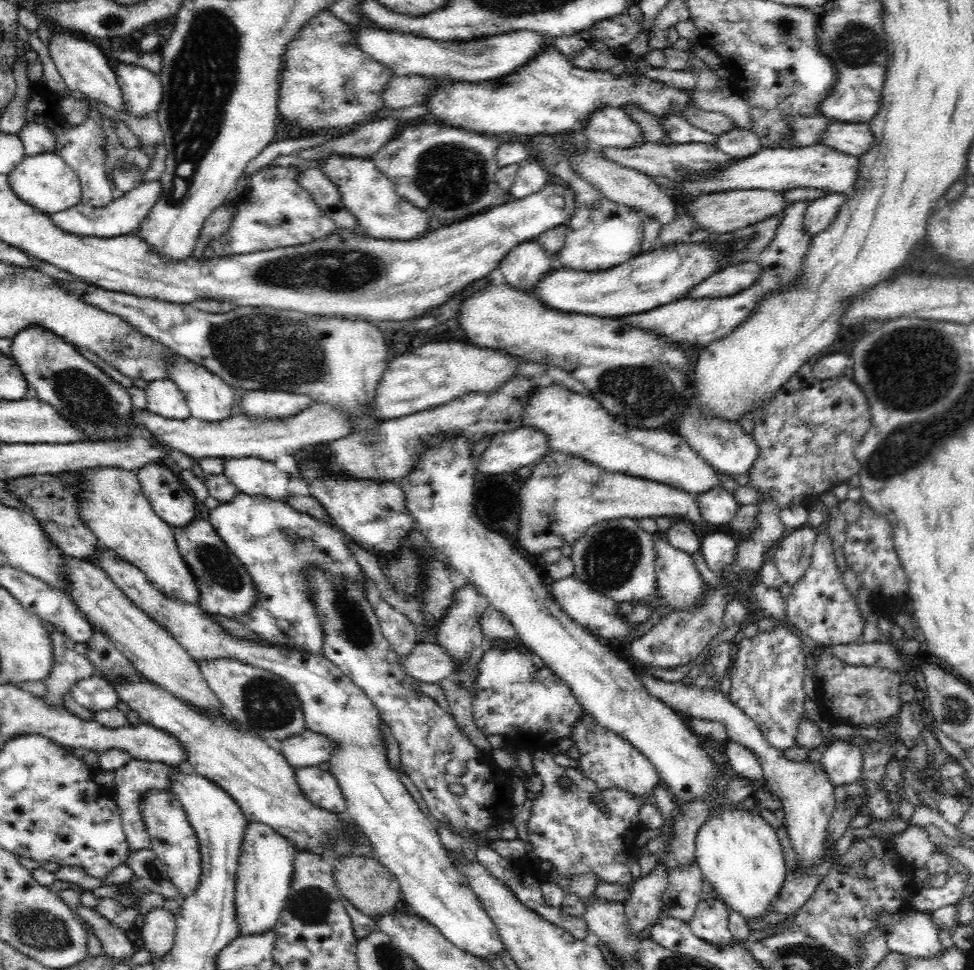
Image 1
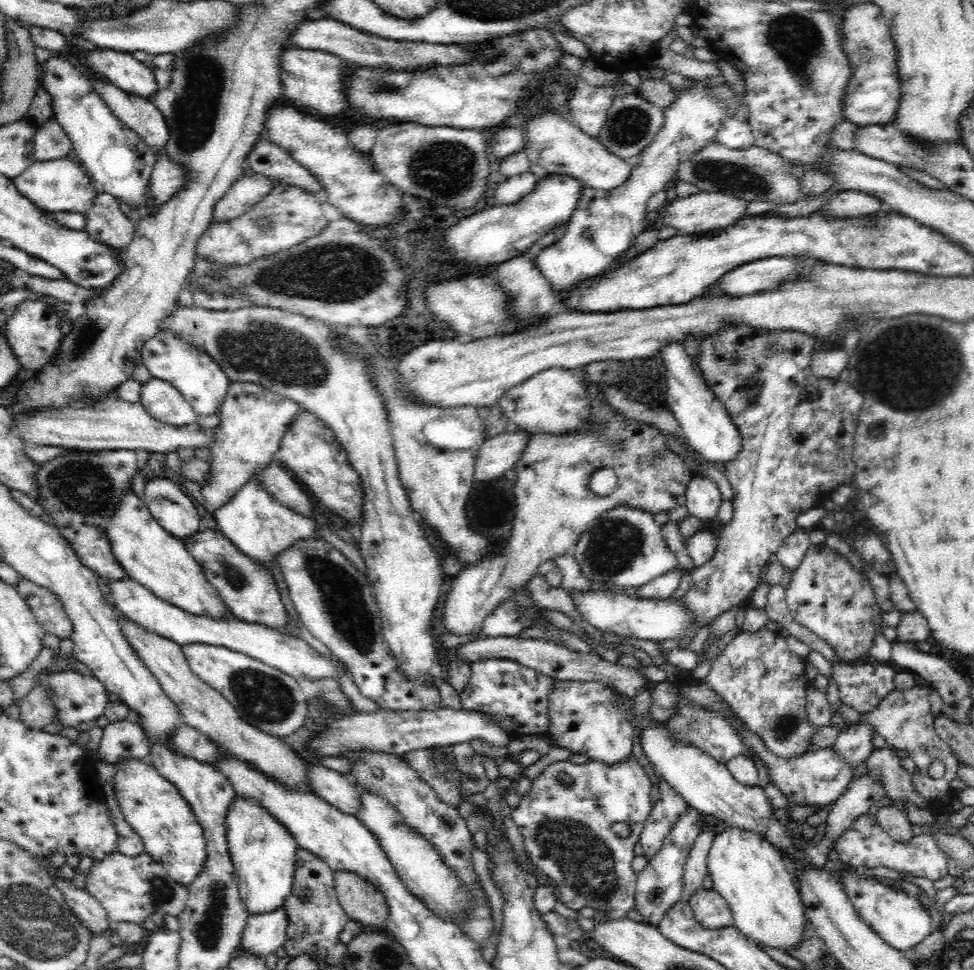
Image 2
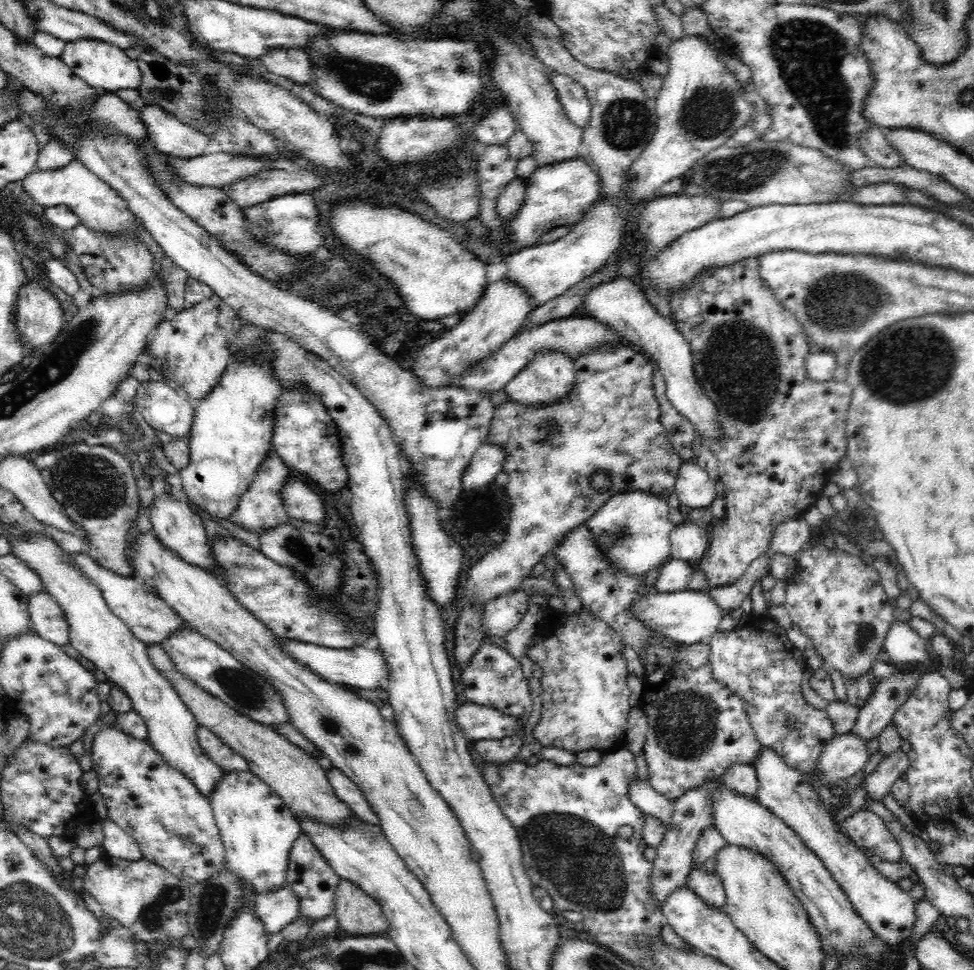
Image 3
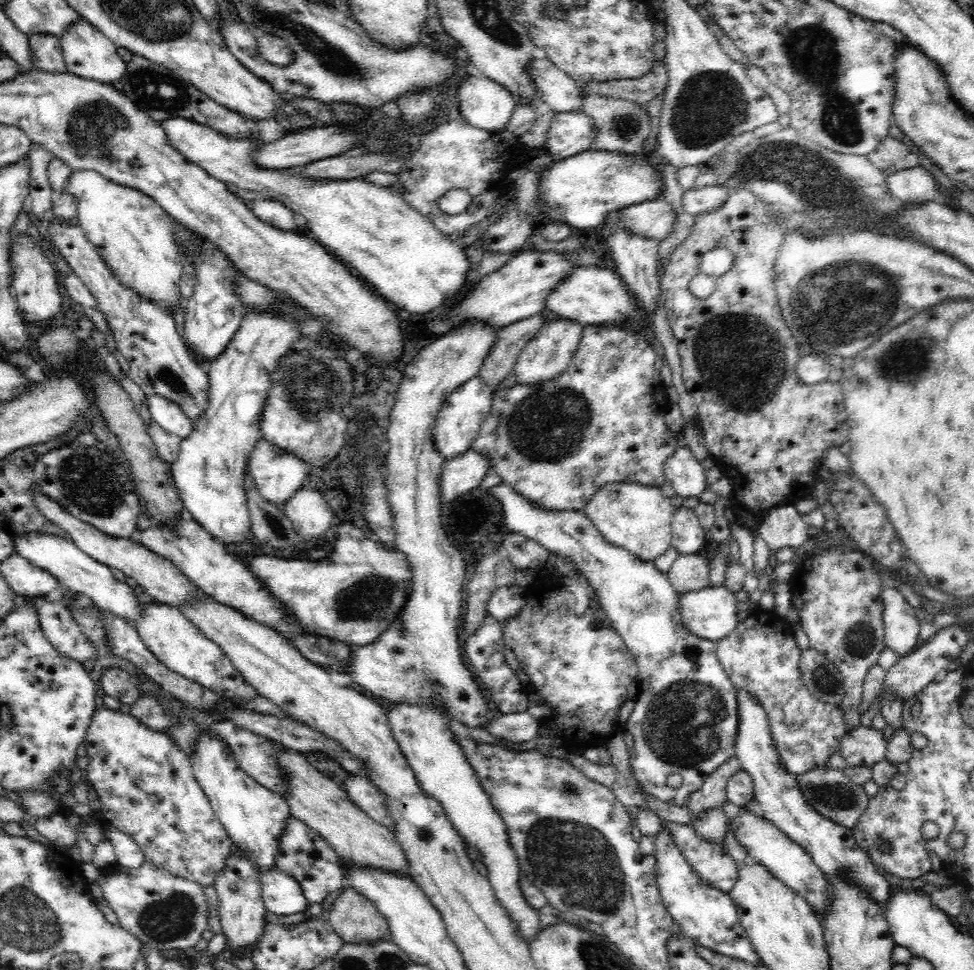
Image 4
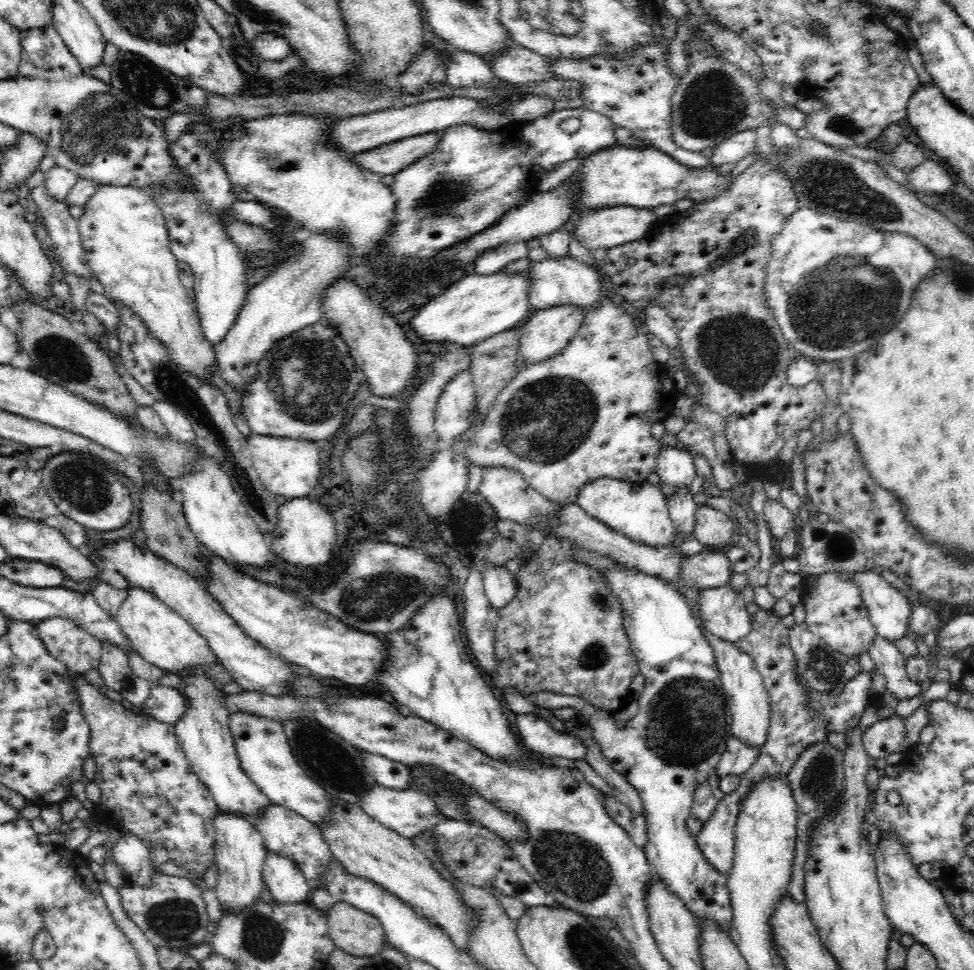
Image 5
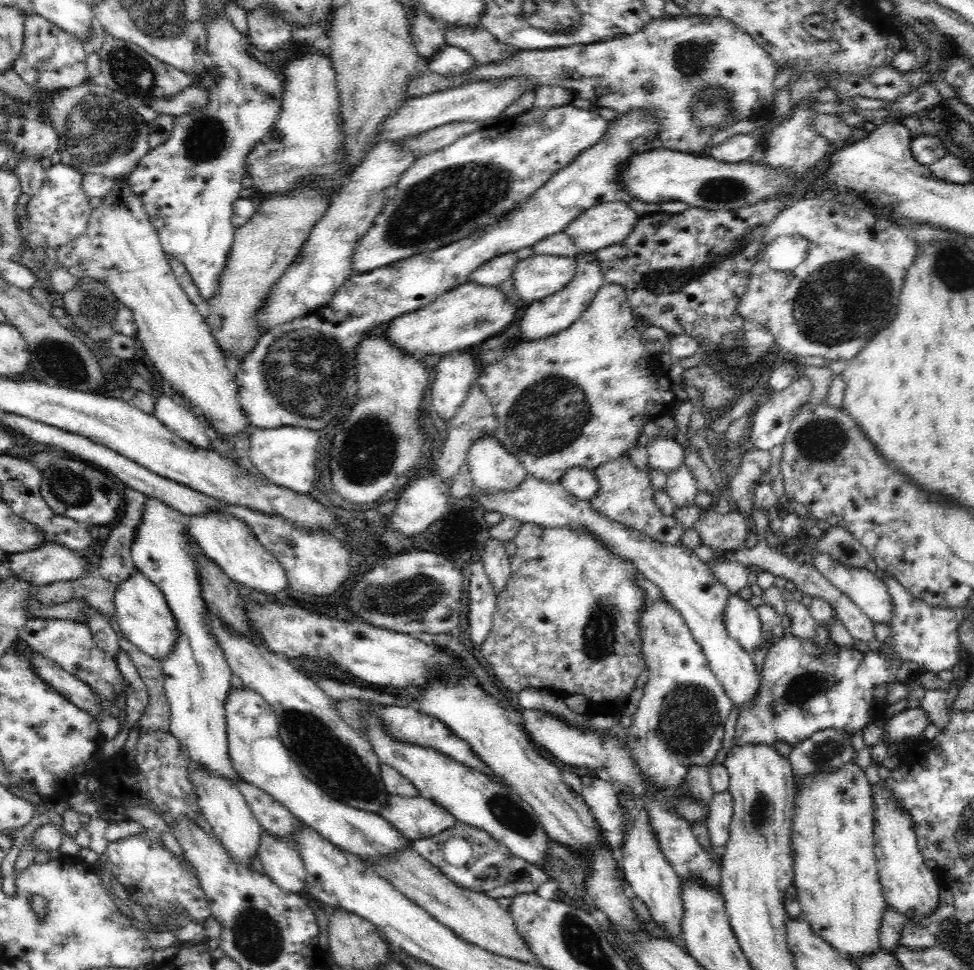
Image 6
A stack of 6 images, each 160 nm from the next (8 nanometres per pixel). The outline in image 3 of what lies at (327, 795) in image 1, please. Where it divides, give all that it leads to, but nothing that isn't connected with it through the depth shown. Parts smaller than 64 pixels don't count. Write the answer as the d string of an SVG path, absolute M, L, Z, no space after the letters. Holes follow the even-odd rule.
M334 766L327 772L327 777L336 796L348 805L360 821L376 826L381 824L374 809L366 800L365 794L355 782L352 782L348 776Z

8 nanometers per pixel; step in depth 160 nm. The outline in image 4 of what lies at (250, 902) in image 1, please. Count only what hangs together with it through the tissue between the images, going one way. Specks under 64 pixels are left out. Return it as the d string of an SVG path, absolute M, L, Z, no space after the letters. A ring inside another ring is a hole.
M211 728L198 732L188 758L197 781L232 841L233 849L248 855L259 870L275 866L278 842L286 826L286 818L291 814L287 801L240 769L228 745Z

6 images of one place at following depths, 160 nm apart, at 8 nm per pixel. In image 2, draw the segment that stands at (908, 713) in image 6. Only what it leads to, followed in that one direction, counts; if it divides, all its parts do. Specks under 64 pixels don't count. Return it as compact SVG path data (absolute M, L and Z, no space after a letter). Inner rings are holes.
M744 724L741 726L741 737L744 744L765 762L771 781L798 806L827 806L834 802L847 786L854 780L854 768L844 760L835 750L833 745L828 747L816 747L798 758L782 759L768 751L766 745L748 730Z

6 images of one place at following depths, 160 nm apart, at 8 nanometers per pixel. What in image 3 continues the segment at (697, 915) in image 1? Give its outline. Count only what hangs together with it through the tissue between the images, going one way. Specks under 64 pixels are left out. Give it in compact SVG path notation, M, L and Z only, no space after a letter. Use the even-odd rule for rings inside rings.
M694 867L688 872L688 888L691 888L706 904L722 909L727 898L720 877L703 867Z

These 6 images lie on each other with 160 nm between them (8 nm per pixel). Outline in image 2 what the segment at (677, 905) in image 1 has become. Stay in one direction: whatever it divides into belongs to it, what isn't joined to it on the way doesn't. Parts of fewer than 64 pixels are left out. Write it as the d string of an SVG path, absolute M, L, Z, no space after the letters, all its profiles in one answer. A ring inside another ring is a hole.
M715 827L704 829L694 841L692 850L684 866L683 891L679 900L689 900L692 890L702 886L702 880L706 878L708 871L707 856L717 833Z

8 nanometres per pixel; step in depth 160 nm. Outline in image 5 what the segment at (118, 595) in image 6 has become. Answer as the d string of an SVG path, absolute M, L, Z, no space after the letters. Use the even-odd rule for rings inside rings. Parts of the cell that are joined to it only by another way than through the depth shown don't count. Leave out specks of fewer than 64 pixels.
M128 588L127 592L127 598L120 606L115 620L137 655L142 656L146 662L165 670L166 673L184 674L188 670L200 672L205 666L207 673L222 686L232 682L233 678L218 662L204 638L201 638L184 618L144 589Z

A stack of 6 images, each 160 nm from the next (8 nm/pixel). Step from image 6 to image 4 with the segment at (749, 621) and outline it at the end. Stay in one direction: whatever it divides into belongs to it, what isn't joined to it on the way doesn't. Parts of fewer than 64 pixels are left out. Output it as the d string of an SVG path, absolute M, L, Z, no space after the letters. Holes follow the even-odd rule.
M714 585L687 594L680 595L680 614L684 625L688 627L688 631L698 638L708 641L720 641L730 634L734 634L734 630L738 628L737 594L726 589L723 585Z

